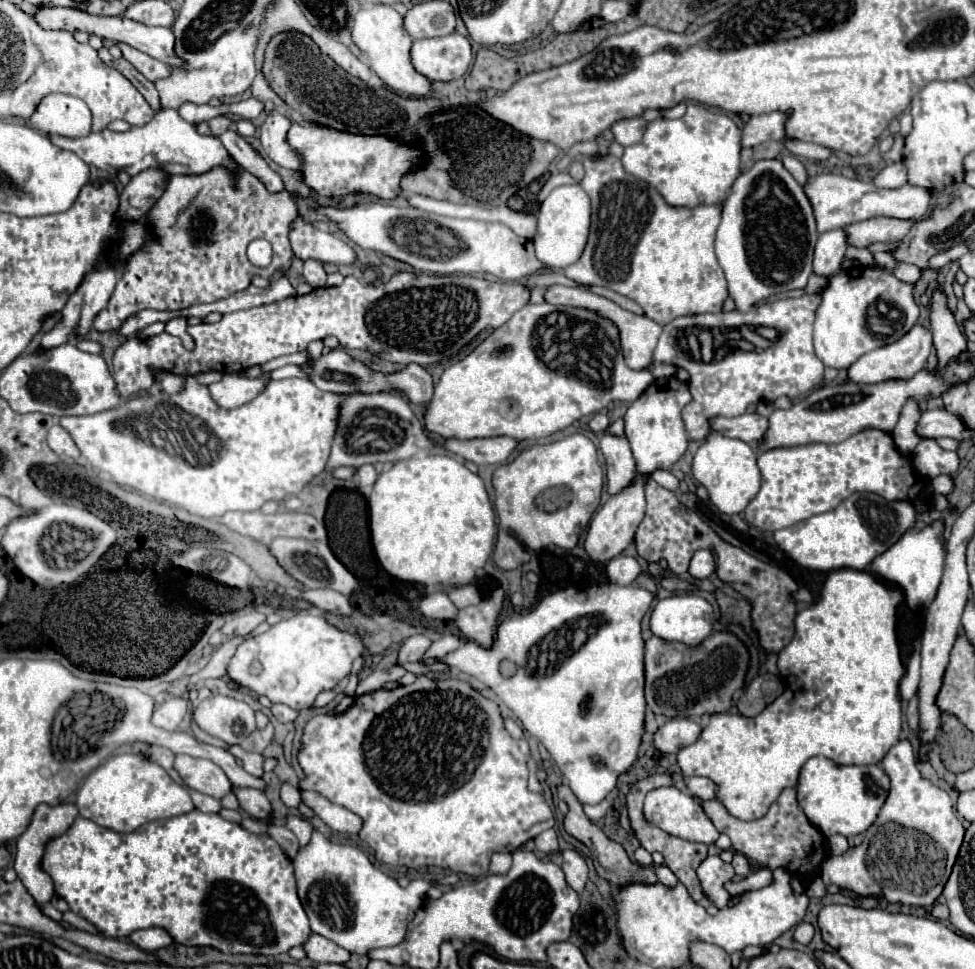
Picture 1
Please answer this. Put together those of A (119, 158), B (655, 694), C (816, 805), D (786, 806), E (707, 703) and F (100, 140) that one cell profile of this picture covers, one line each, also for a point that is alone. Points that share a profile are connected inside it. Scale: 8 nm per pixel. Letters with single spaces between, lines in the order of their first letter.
A F
B E
C
D

